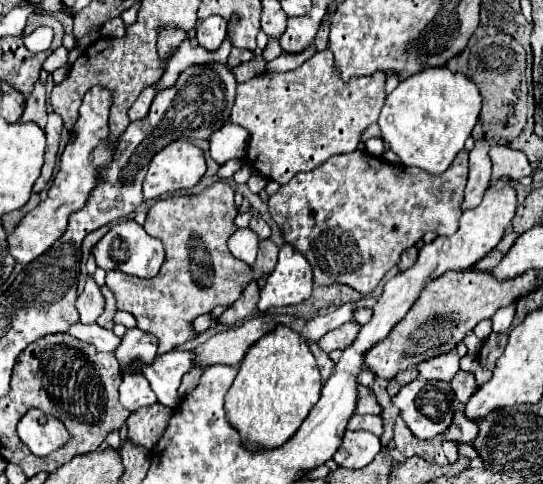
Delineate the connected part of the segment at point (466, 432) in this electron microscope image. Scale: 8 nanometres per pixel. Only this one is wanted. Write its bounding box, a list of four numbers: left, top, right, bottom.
[445,408,477,444]

